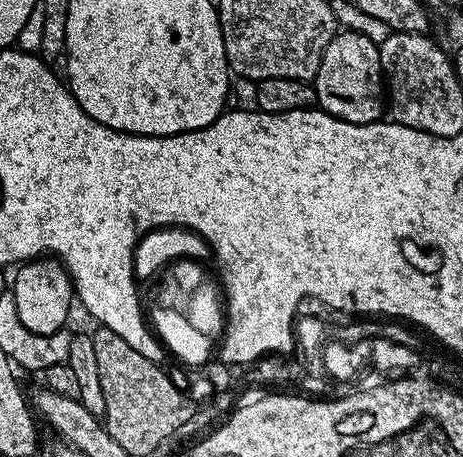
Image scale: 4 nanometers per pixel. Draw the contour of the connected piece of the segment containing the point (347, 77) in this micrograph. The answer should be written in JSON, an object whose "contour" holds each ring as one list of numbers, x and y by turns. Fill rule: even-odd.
{"contour":[[340,30,331,38,321,57,321,65,315,74,313,86,318,106,333,117,350,123,380,122,385,115,385,80,383,66,379,60,379,44,369,41,369,37,356,31]]}

